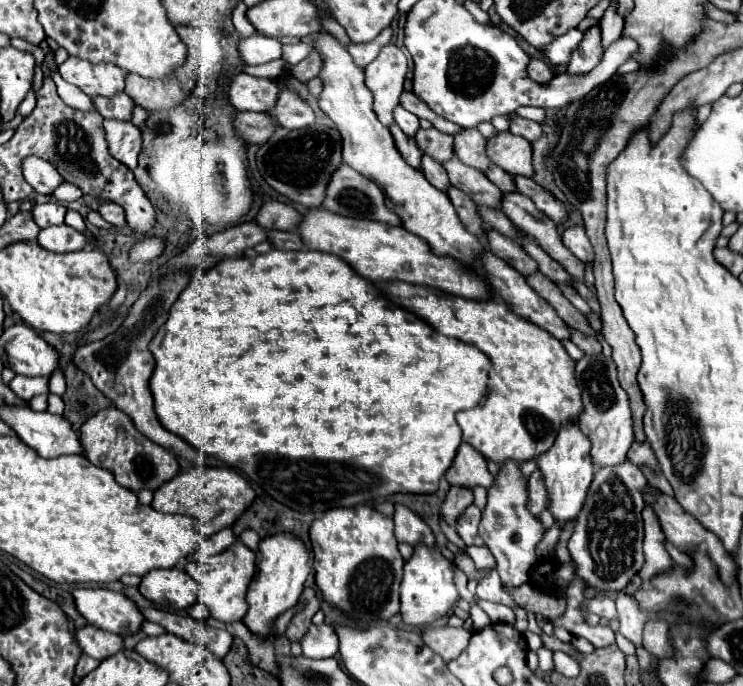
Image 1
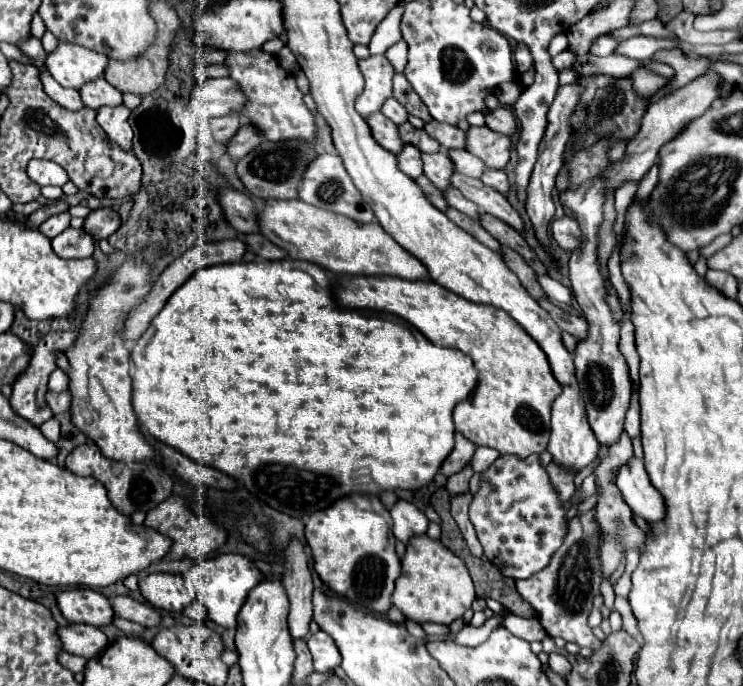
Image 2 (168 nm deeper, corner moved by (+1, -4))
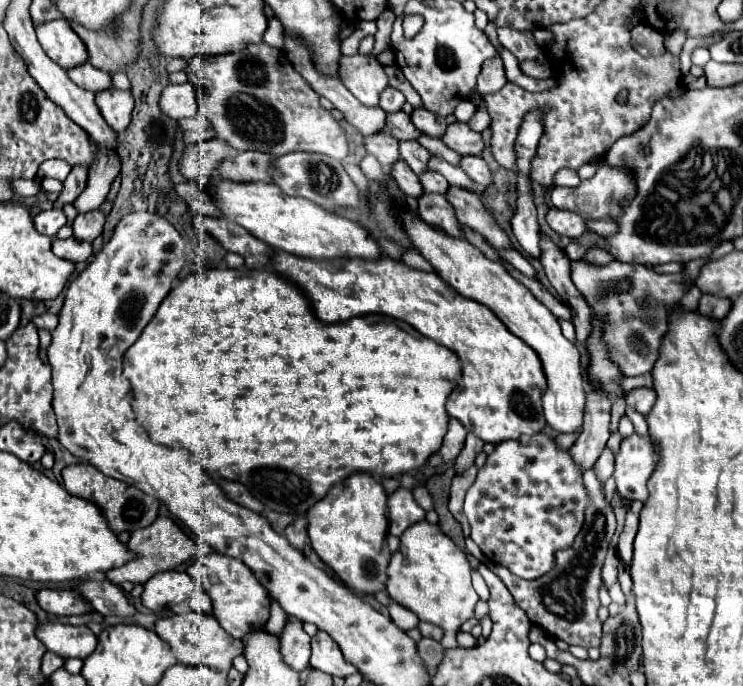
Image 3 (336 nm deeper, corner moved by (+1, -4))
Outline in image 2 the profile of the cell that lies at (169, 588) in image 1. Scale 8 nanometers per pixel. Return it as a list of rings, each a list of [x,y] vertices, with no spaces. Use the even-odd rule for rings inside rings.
[[[173,572],[149,574],[145,578],[139,578],[139,590],[143,598],[157,610],[181,612],[191,604],[181,574],[173,574]]]

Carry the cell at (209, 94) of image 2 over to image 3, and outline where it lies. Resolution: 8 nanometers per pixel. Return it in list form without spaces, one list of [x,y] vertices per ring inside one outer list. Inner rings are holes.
[[[191,82],[169,84],[167,90],[163,90],[159,104],[163,106],[163,112],[175,120],[193,118],[197,114],[197,92],[199,90]]]

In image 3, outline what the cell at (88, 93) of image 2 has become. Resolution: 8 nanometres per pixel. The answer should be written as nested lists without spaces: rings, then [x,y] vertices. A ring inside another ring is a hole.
[[[89,62],[83,64],[83,66],[77,66],[75,70],[69,70],[67,72],[73,82],[85,90],[91,90],[91,92],[103,92],[103,90],[109,90],[113,84],[111,84],[111,76],[103,70],[95,70]]]

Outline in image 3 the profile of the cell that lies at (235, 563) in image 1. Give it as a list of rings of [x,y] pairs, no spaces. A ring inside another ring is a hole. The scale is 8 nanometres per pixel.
[[[207,554],[201,556],[187,570],[191,578],[199,580],[213,602],[213,616],[221,624],[221,628],[233,638],[245,636],[255,624],[263,624],[269,618],[269,598],[265,586],[255,578],[255,574],[239,560],[223,554]]]

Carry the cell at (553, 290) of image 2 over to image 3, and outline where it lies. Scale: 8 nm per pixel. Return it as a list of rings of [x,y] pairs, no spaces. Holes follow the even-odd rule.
[[[499,250],[499,254],[503,256],[503,260],[513,264],[521,274],[525,274],[529,278],[537,278],[537,270],[519,252],[515,252],[515,250]]]

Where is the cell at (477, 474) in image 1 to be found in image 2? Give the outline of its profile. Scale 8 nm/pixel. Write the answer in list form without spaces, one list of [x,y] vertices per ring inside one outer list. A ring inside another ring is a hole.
[[[455,434],[455,446],[451,450],[451,454],[443,460],[441,464],[441,474],[451,476],[455,472],[459,472],[473,456],[475,446],[471,446],[471,442],[467,442],[467,438],[463,438],[463,434]]]

